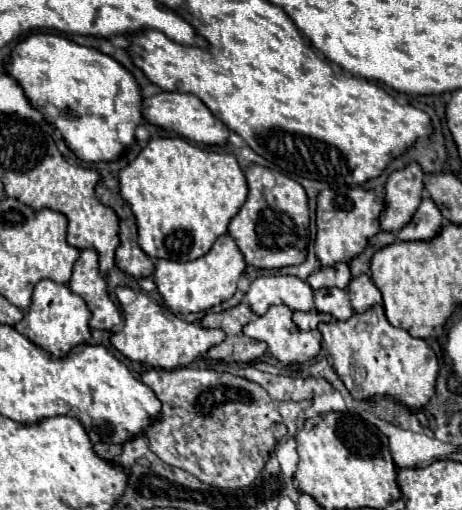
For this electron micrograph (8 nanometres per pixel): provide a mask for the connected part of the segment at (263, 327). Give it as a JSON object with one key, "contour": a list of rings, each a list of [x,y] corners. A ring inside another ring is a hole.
{"contour":[[[274,305],[262,317],[254,317],[252,323],[248,323],[244,327],[244,335],[252,337],[252,339],[258,339],[258,341],[266,341],[270,353],[280,363],[302,363],[302,361],[308,361],[308,359],[316,357],[320,353],[320,347],[322,347],[322,333],[318,329],[300,331],[296,327],[296,323],[292,321],[292,309],[286,307],[286,305]]]}

